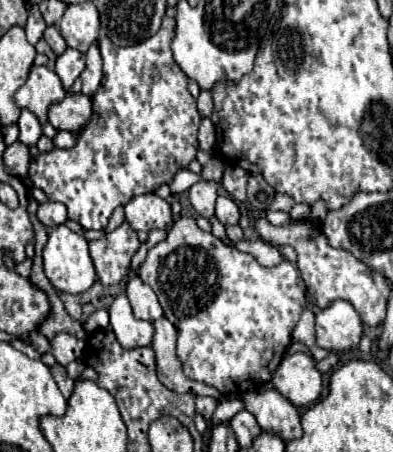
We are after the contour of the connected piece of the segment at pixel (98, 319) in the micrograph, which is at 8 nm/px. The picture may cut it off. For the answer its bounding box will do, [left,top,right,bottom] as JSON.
[83,309,109,334]

